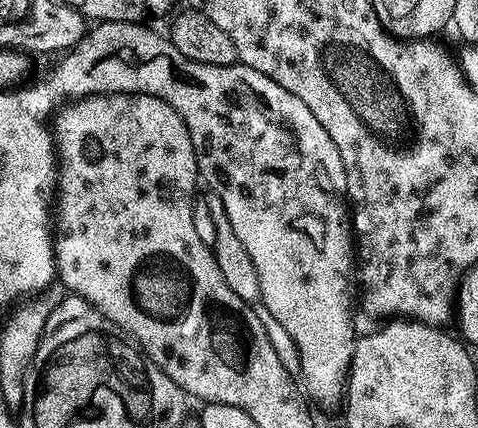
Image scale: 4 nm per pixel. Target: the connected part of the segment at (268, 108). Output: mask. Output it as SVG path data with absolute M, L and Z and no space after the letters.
M103 21L95 24L93 28L86 34L88 43L84 43L84 47L76 47L84 53L88 53L90 57L94 57L94 51L96 57L96 65L82 65L82 73L90 73L90 95L105 95L107 93L147 93L153 97L165 97L167 99L174 99L174 96L178 93L177 110L180 116L186 119L186 126L188 127L188 135L192 139L192 147L194 148L194 154L198 156L198 171L203 182L207 181L210 184L209 188L215 193L220 199L220 203L224 203L224 211L228 211L228 223L232 223L232 231L236 231L236 235L240 238L240 243L244 243L244 251L248 251L248 255L252 255L252 267L256 267L256 275L260 279L260 291L262 296L260 298L260 304L264 306L267 311L272 315L272 319L276 319L276 323L280 323L280 327L284 327L284 331L288 331L288 335L296 343L298 348L298 354L300 355L300 376L306 380L306 389L304 385L304 393L307 398L315 406L323 405L324 408L330 409L333 405L341 406L344 401L344 394L346 391L346 383L348 380L348 374L350 372L350 360L354 357L354 346L356 344L356 332L354 333L354 321L350 318L350 277L352 281L352 274L356 269L356 241L352 236L352 217L348 212L348 198L346 196L346 172L344 171L344 163L340 159L340 151L336 151L336 143L332 143L332 135L328 135L328 131L324 131L324 127L320 127L320 119L316 119L316 115L312 115L312 111L308 111L308 107L304 107L304 103L300 103L300 99L296 99L296 95L292 95L292 91L284 91L284 87L280 87L280 83L276 83L272 79L268 79L268 75L264 75L260 71L256 71L252 67L241 63L235 63L233 65L213 65L212 63L198 63L196 61L190 61L184 55L180 55L180 51L176 51L176 47L171 43L169 36L163 35L162 37L158 33L153 33L150 29L145 29L145 24L137 21Z

